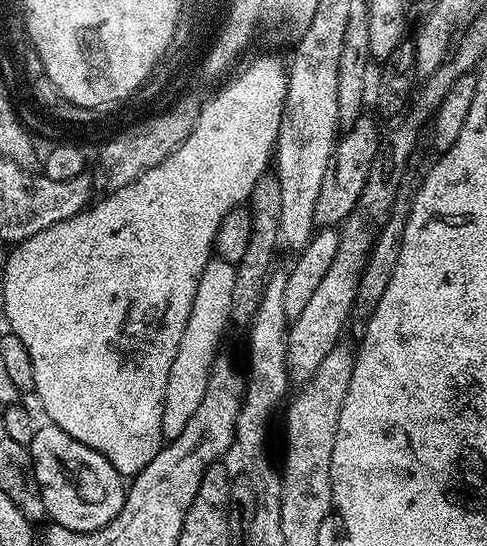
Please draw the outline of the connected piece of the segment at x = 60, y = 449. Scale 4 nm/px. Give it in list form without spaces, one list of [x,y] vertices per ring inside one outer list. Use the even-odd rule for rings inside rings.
[[[43,424],[29,445],[33,478],[45,500],[47,518],[70,530],[100,530],[121,512],[125,497],[125,478],[118,474],[93,448],[73,440],[60,426]]]

